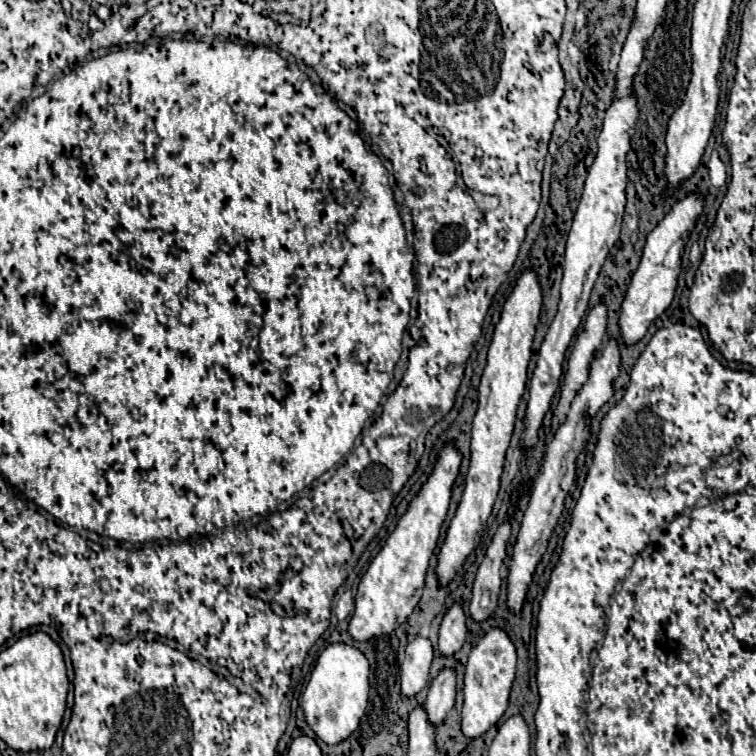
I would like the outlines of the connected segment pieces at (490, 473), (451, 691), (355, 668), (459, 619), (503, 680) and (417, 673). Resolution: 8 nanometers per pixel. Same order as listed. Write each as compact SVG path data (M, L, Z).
M529 268L519 274L515 288L505 300L501 318L493 330L493 338L489 344L487 366L481 374L481 384L479 384L479 408L471 426L471 464L465 478L465 492L457 508L457 514L451 520L451 526L447 530L447 538L441 546L439 562L435 570L441 584L451 582L455 572L463 566L465 558L473 552L473 548L481 540L483 526L497 500L505 450L509 448L517 404L525 392L527 364L531 358L531 344L533 344L535 326L539 322L539 310L541 310L541 286L535 270Z
M443 668L429 686L425 710L431 718L431 724L441 724L455 704L455 670Z
M337 642L329 644L317 658L317 664L311 672L311 680L303 692L303 712L307 724L315 730L315 734L327 742L337 744L345 740L353 730L357 730L361 716L367 708L369 696L369 662L365 654L349 644Z
M455 600L441 622L441 630L439 630L439 650L445 656L455 654L457 650L461 650L463 642L467 636L467 618L463 612L463 602Z
M491 628L473 648L465 668L465 686L463 686L463 712L461 712L461 728L467 738L477 738L487 732L491 726L499 722L507 708L511 684L515 678L515 644L503 628Z
M417 636L407 644L405 660L401 664L401 690L415 696L429 680L429 666L433 660L433 646L429 638Z

